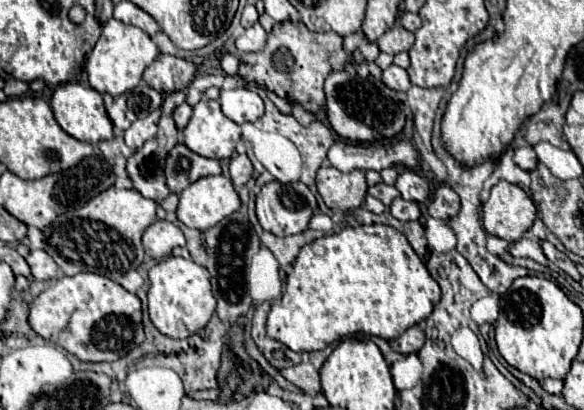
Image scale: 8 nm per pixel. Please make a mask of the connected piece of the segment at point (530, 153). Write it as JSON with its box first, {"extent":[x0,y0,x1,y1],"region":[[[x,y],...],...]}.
{"extent":[512,145,538,171],"region":[[[530,145],[518,147],[512,159],[514,159],[514,163],[516,163],[520,169],[524,169],[524,171],[534,171],[534,167],[538,165],[536,153],[534,153],[534,149],[532,149]]]}

